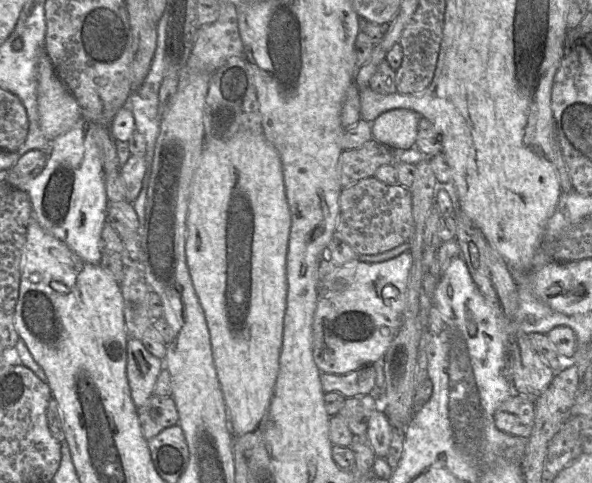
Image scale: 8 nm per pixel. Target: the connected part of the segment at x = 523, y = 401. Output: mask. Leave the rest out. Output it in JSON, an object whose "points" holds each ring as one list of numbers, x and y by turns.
{"points":[[514,392,495,411,496,427,508,434,528,438,535,421,535,400]]}

